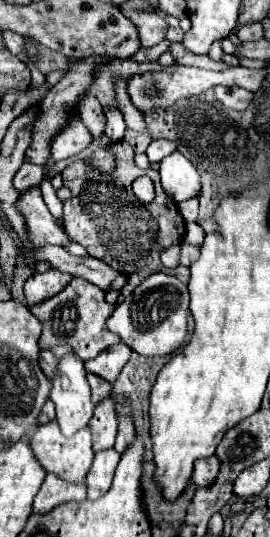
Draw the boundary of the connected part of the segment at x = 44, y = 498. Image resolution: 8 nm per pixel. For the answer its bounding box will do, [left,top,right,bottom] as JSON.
[33,473,87,513]

